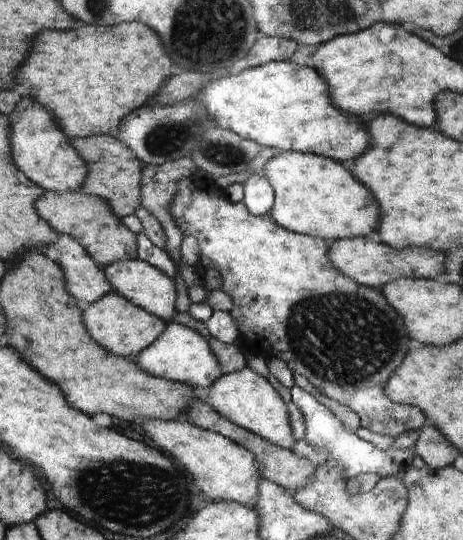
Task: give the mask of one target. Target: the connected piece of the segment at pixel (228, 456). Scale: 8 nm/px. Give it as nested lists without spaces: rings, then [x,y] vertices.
[[[179,418],[172,421],[143,419],[139,422],[143,425],[147,436],[155,441],[157,448],[167,453],[169,457],[175,458],[177,464],[191,476],[200,492],[205,492],[209,498],[214,500],[223,499],[254,508],[259,498],[259,485],[261,485],[263,478],[258,458],[246,447],[233,442],[222,434],[205,430],[202,427],[195,426],[194,423],[183,422]]]

